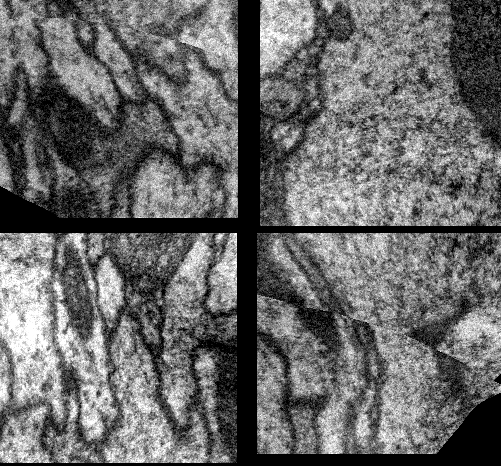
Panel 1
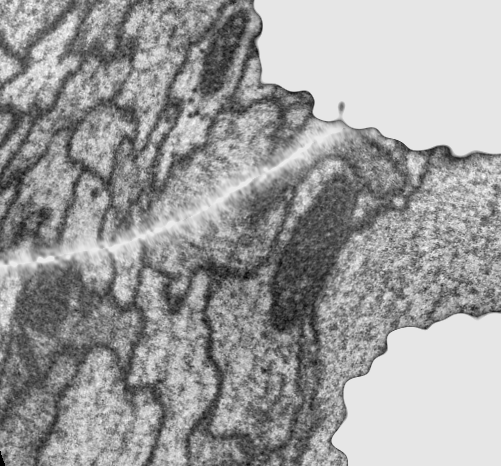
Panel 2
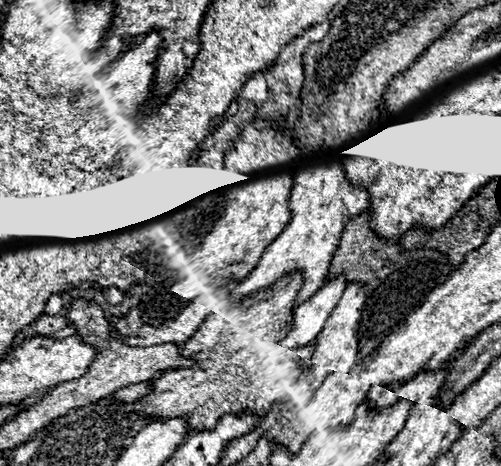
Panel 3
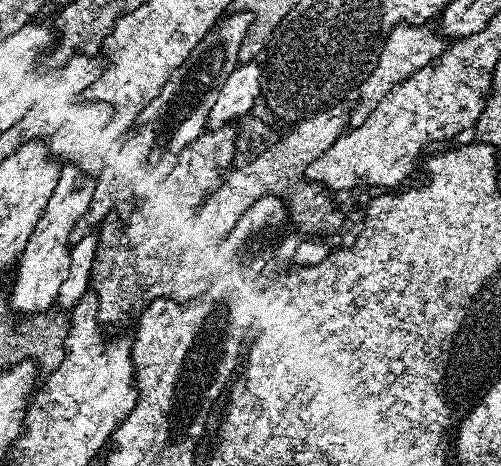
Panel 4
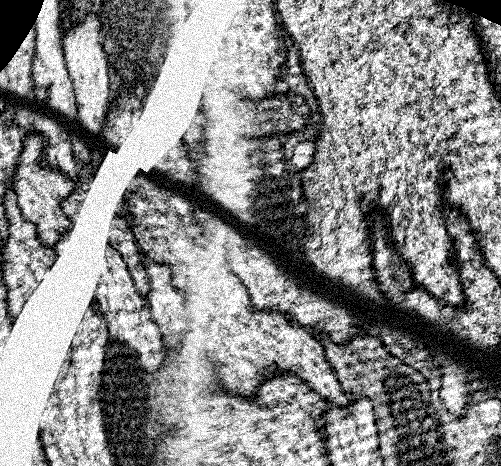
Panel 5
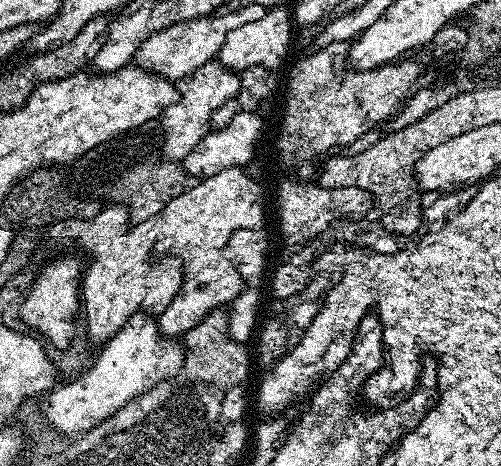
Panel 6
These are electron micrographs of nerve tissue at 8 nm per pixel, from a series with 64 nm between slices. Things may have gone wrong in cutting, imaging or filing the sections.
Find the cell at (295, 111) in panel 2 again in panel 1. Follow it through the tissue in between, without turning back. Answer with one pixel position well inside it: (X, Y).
(148, 315)

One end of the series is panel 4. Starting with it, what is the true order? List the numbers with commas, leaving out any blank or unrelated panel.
4, 1, 2, 3, 5, 6

